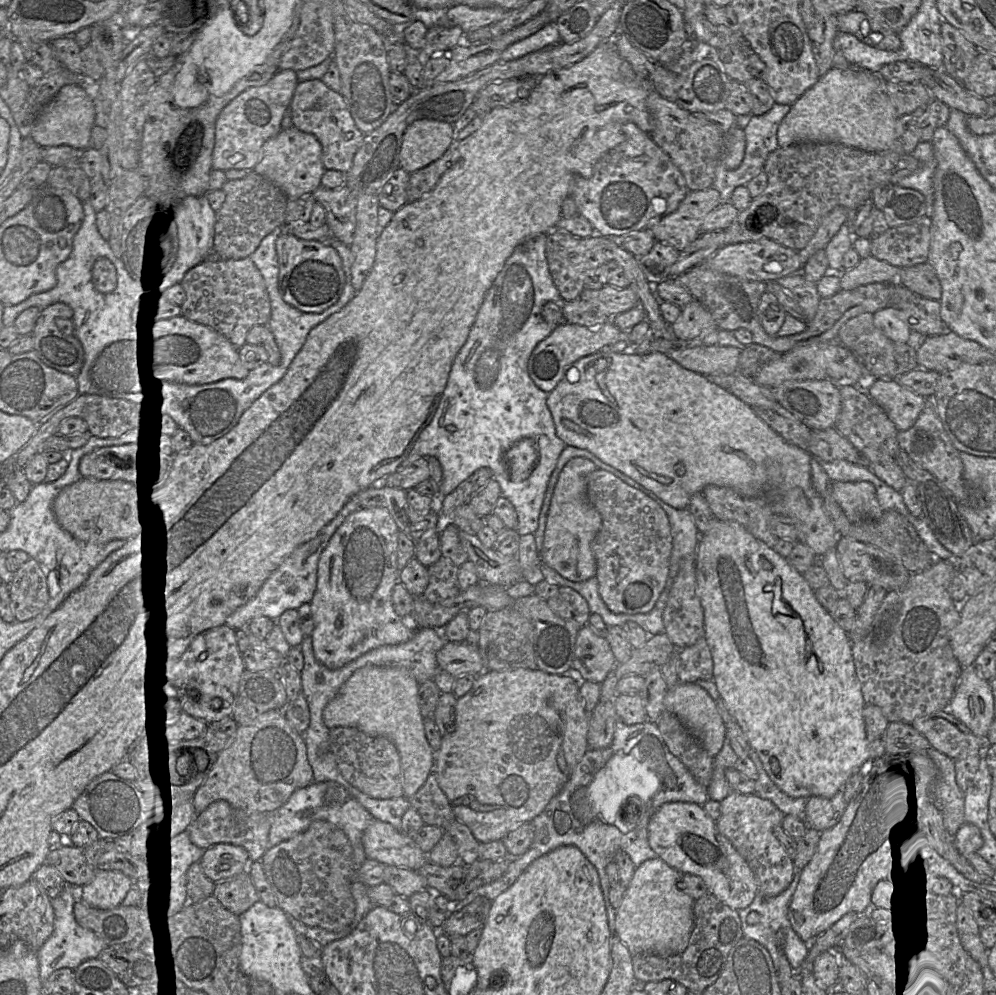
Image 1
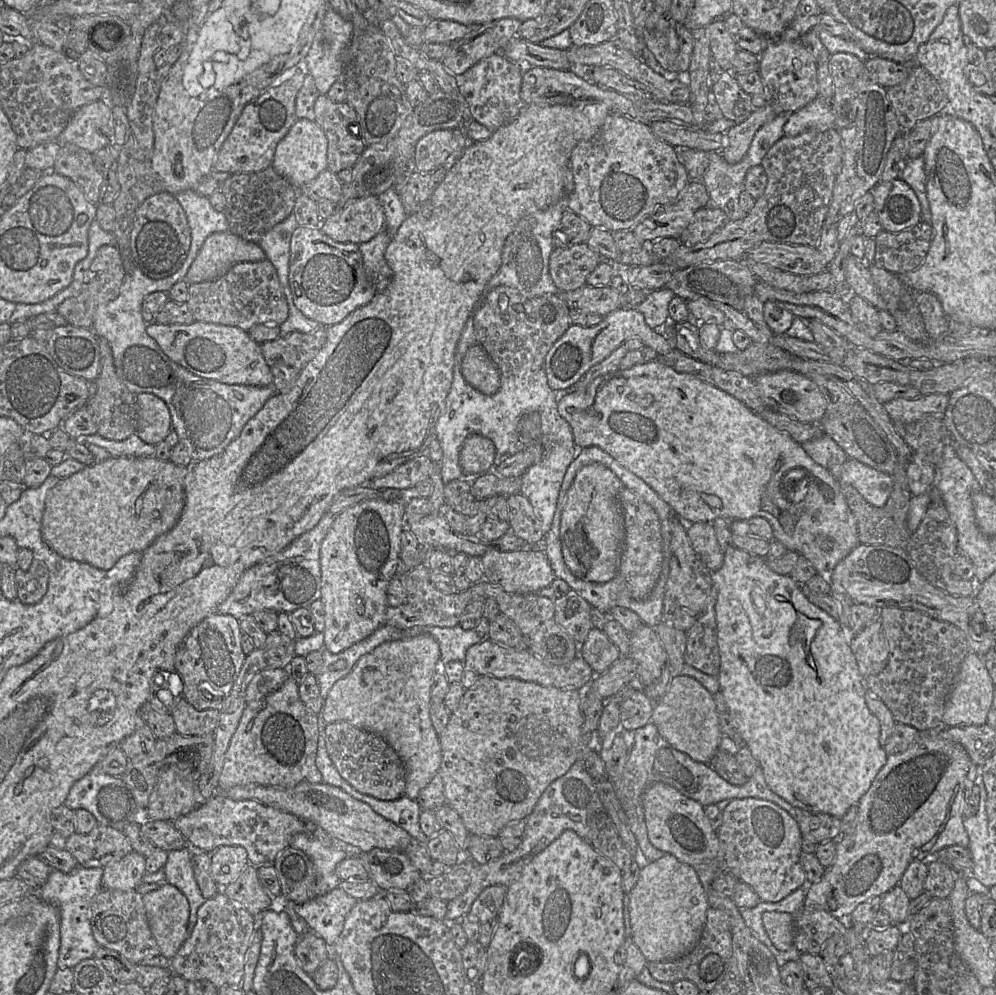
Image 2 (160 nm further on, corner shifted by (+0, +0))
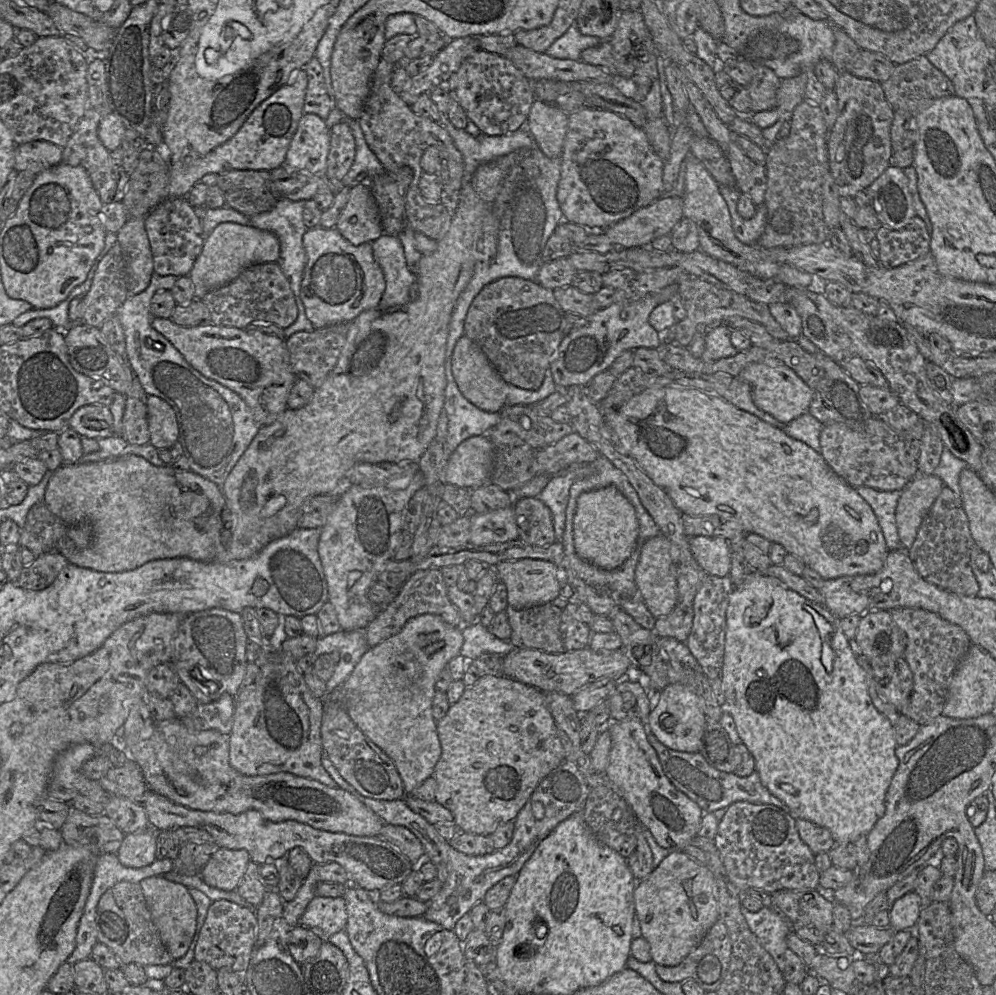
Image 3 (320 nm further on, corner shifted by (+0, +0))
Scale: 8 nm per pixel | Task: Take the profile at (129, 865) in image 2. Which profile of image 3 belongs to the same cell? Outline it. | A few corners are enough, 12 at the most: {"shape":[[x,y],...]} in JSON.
{"shape":[[151,829],[125,834],[116,853],[124,867],[155,861]]}

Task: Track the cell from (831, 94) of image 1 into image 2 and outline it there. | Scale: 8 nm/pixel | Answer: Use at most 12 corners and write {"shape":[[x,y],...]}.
{"shape":[[817,96],[790,115],[797,136],[835,127],[832,100]]}

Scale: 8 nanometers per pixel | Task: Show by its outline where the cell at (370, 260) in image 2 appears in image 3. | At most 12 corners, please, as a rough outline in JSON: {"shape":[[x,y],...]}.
{"shape":[[383,233],[371,244],[385,279],[377,308],[408,303],[416,276],[398,237]]}

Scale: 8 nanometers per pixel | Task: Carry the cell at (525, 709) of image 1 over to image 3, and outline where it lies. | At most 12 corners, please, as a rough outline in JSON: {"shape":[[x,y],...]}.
{"shape":[[482,674],[436,721],[459,832],[514,821],[565,760],[544,692]]}

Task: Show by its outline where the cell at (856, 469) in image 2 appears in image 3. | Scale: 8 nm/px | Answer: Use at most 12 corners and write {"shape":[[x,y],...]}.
{"shape":[[855,487],[877,517],[889,551],[904,549],[895,511],[902,491]]}

